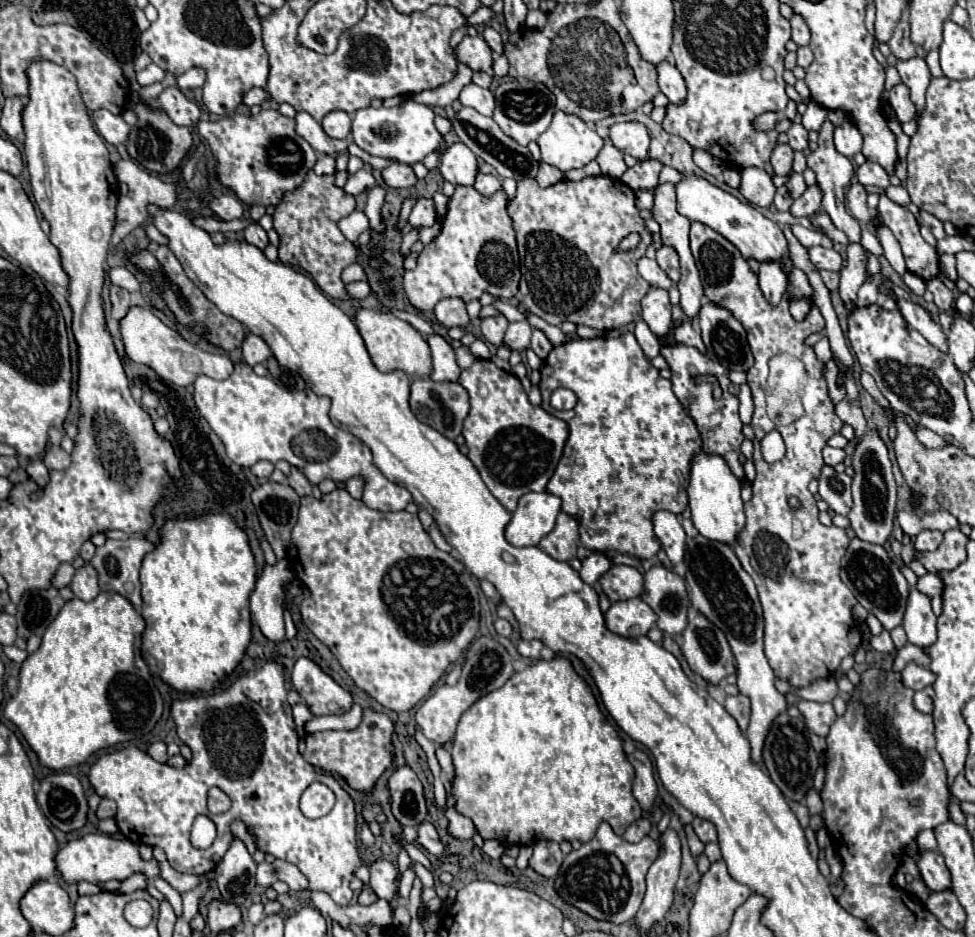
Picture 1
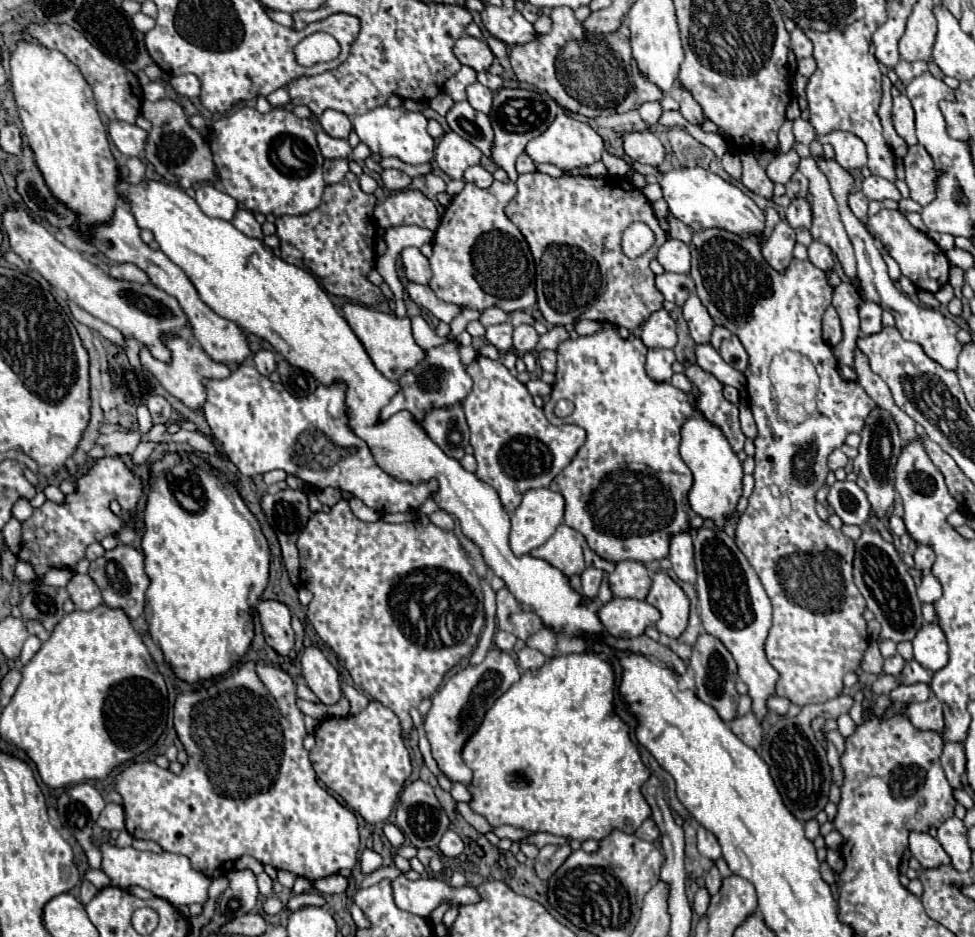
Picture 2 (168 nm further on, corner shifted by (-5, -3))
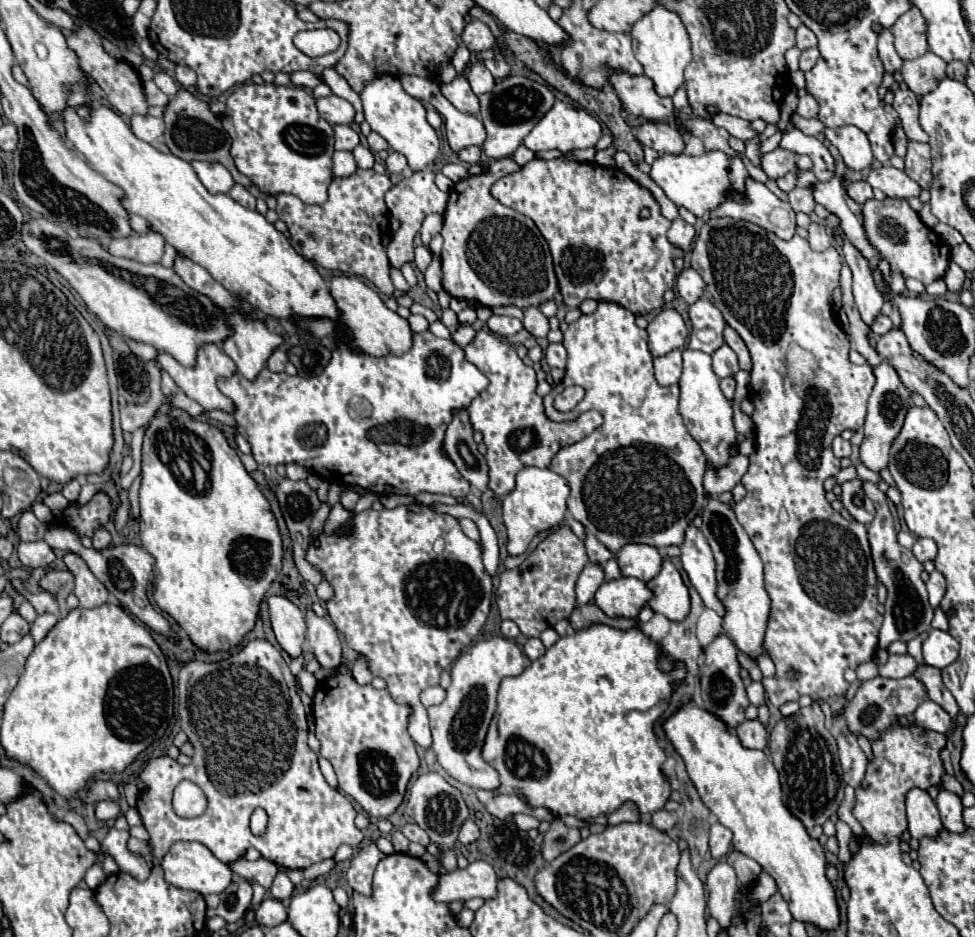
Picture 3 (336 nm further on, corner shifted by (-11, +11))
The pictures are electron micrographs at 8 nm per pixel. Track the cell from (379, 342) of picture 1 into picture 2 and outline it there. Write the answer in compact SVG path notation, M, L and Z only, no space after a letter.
M347 302L343 306L343 316L345 316L347 324L351 326L351 330L355 332L355 336L361 340L361 344L363 344L365 352L369 354L371 362L375 364L375 368L385 378L399 380L407 370L415 368L425 358L425 352L413 340L409 318L397 318L393 314L383 314L371 306L355 304L355 302Z

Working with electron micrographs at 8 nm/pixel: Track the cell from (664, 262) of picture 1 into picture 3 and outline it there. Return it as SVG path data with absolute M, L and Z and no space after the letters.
M677 218L677 220L673 220L673 224L667 232L667 240L673 246L677 246L679 250L683 250L683 254L687 254L695 240L695 228L691 224L687 224L683 218Z

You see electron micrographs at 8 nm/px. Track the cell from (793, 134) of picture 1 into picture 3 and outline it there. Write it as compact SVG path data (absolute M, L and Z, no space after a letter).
M805 94L803 98L799 98L799 106L797 106L797 114L803 118L817 118L819 112L819 104L815 102L815 98L811 94Z

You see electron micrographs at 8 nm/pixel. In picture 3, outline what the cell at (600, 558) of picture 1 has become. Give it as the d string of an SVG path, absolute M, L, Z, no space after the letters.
M587 564L577 580L577 604L589 604L595 596L595 590L605 582L603 568L599 564Z

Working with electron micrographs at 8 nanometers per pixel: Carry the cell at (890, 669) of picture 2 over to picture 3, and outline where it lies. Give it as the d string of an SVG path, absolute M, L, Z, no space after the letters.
M891 654L889 656L889 662L885 666L879 668L879 676L885 676L885 678L905 678L905 676L911 676L917 668L917 662L913 660L911 654Z

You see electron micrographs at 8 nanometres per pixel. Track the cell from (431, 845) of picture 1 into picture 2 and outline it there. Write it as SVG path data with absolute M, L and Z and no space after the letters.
M447 830L445 836L441 838L439 848L447 858L457 858L463 852L463 840L453 830Z

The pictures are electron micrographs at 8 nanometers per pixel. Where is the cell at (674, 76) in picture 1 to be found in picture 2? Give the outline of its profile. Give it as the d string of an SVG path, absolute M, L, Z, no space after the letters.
M681 88L681 114L689 124L699 126L703 132L713 132L713 134L723 136L723 132L711 120L705 120L701 106L693 100L693 96L685 88Z

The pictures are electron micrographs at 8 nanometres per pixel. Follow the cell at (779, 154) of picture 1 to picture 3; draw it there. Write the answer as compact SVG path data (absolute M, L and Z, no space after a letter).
M775 148L773 152L765 154L761 158L761 168L765 170L765 174L769 178L781 178L787 172L795 170L795 162L797 162L797 154L791 150L783 150L783 148Z

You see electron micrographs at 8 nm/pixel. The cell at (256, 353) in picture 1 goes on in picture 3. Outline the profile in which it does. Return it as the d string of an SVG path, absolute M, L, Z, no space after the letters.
M279 348L273 350L273 354L267 360L267 368L273 370L273 372L283 372L285 364L287 364L287 354L283 350L279 350Z

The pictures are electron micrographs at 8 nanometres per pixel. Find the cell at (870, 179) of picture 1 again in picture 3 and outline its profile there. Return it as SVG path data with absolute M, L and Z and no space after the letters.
M881 166L877 170L871 170L867 182L873 188L885 192L885 196L889 198L911 198L911 196L919 196L921 192L917 182L913 182L903 170L897 170L893 166Z

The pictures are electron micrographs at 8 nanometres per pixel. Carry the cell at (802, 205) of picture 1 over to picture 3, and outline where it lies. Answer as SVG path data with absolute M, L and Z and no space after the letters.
M793 188L789 192L789 204L795 212L805 212L805 214L811 214L815 208L813 194L807 188Z

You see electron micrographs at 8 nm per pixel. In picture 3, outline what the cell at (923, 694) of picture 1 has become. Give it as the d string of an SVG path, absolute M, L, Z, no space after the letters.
M929 698L915 710L915 722L927 730L947 734L951 730L951 718L949 714Z

